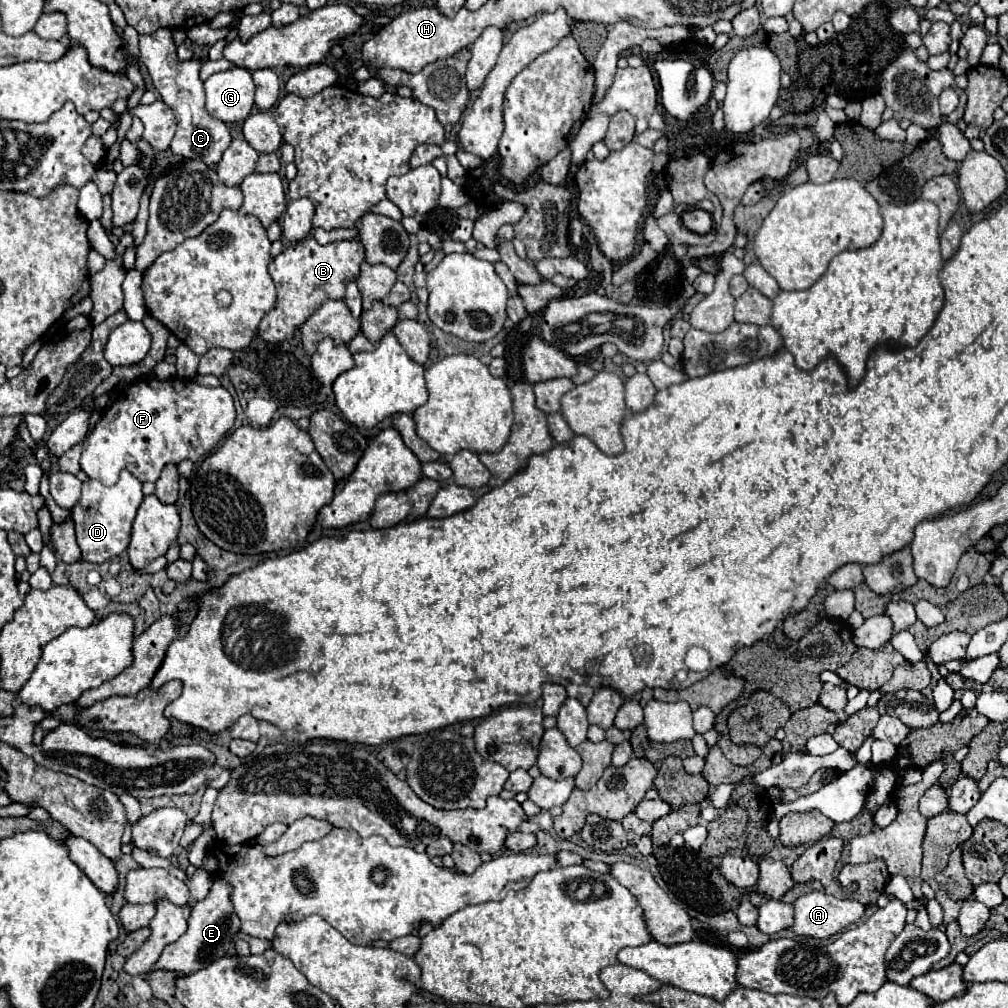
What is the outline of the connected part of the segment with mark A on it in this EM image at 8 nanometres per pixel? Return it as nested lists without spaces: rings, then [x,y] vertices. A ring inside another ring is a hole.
[[[811,891],[801,895],[795,903],[793,931],[805,937],[829,939],[845,927],[861,919],[865,907],[859,901],[837,899],[825,891]]]

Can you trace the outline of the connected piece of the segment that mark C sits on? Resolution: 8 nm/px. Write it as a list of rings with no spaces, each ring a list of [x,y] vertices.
[[[159,27],[151,35],[141,35],[139,49],[141,49],[139,59],[149,69],[155,89],[159,91],[163,103],[173,109],[173,115],[179,123],[177,133],[171,141],[171,151],[185,159],[199,159],[207,165],[219,163],[223,151],[231,143],[231,133],[223,121],[211,117],[205,111],[205,91],[203,91],[203,81],[199,79],[203,59],[181,61],[177,57],[177,45],[173,41],[172,30],[165,27]]]

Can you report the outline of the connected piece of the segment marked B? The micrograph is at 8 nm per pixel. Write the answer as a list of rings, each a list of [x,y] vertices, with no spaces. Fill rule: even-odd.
[[[307,237],[295,245],[289,245],[281,255],[269,263],[269,275],[277,287],[277,303],[259,323],[257,335],[263,341],[279,343],[289,337],[315,313],[325,299],[343,299],[345,287],[359,273],[359,265],[365,259],[365,249],[359,239],[333,241],[319,245],[313,237]]]

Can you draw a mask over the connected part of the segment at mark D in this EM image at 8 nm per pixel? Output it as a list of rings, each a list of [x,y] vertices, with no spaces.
[[[121,471],[119,481],[111,487],[103,485],[97,479],[89,479],[83,483],[81,497],[73,507],[73,521],[75,521],[77,545],[85,561],[105,563],[119,557],[129,547],[131,523],[135,519],[135,513],[141,501],[143,501],[141,481],[129,471]]]

